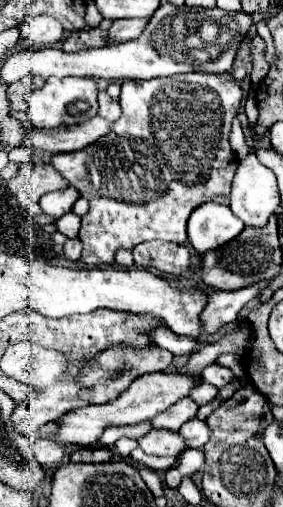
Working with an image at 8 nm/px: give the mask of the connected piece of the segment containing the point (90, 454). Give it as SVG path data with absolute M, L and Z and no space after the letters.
M92 447L92 449L78 449L70 453L72 463L106 463L114 457L110 447Z

